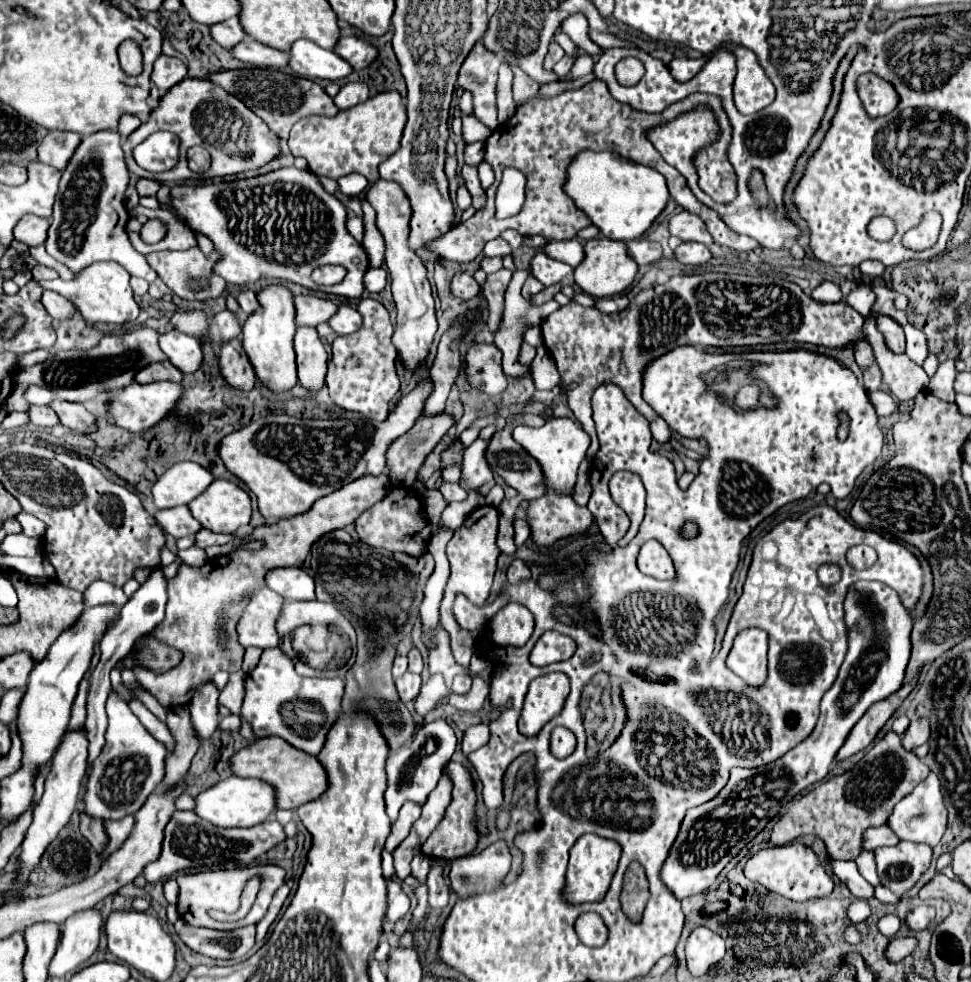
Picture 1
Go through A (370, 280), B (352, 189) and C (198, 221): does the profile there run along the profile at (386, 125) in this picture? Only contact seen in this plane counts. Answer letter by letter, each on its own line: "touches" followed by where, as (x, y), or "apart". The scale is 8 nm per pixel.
A: apart
B: touches (357, 173)
C: touches (312, 171)

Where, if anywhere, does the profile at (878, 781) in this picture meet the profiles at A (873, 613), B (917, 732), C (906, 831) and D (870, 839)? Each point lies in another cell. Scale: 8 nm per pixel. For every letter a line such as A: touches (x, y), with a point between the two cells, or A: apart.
A: touches (807, 789)
B: touches (904, 747)
C: touches (906, 795)
D: touches (867, 829)

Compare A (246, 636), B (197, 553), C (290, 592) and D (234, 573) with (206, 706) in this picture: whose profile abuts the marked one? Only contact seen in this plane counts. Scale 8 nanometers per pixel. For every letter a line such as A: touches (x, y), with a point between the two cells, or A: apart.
A: apart
B: apart
C: apart
D: touches (196, 689)

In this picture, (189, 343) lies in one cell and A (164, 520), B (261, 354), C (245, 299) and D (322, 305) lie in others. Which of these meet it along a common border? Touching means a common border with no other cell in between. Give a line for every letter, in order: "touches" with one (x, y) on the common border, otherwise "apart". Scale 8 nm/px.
A: apart
B: apart
C: apart
D: apart

